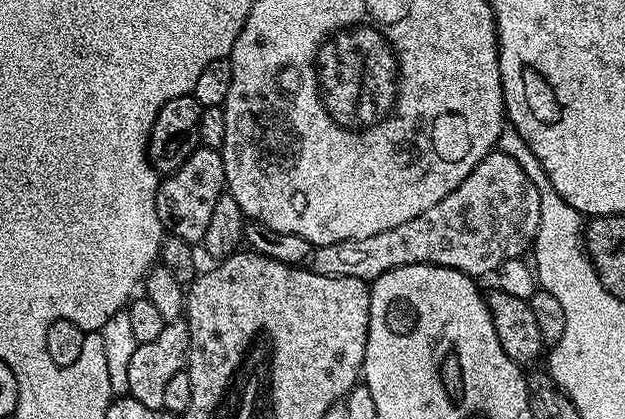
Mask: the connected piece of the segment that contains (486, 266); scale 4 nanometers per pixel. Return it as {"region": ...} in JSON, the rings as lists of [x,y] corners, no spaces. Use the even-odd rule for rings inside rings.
{"region":[[[496,148],[479,161],[477,168],[473,168],[473,172],[469,172],[469,176],[465,176],[465,180],[461,180],[461,184],[457,184],[445,200],[437,200],[429,212],[421,212],[421,216],[413,216],[413,220],[405,220],[405,224],[397,224],[397,228],[389,228],[389,232],[377,232],[377,236],[318,247],[309,259],[309,268],[321,276],[353,276],[370,284],[393,268],[428,262],[431,266],[460,270],[479,280],[482,274],[494,275],[505,260],[523,258],[526,250],[528,253],[532,249],[540,224],[541,196],[533,180],[525,176],[521,164],[517,164],[513,156],[503,154]]]}

